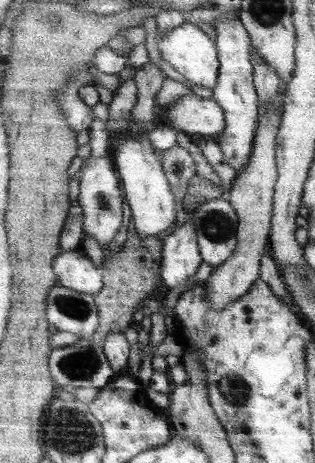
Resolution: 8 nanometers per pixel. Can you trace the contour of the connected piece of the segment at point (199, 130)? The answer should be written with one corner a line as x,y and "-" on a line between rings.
182,95
161,109
161,126
171,126
188,136
218,137
226,126
225,110
214,97

